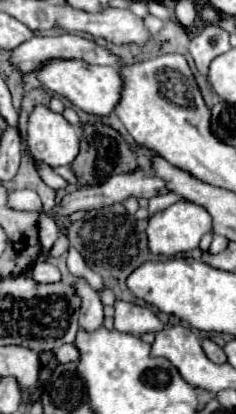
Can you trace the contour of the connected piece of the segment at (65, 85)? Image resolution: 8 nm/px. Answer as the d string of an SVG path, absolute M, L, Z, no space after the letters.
M48 61L40 71L38 71L38 79L44 87L48 87L52 93L56 93L58 97L70 99L78 109L90 113L90 115L110 115L114 111L114 107L118 105L118 99L122 97L122 75L118 75L118 67L94 67L88 65L84 61Z

